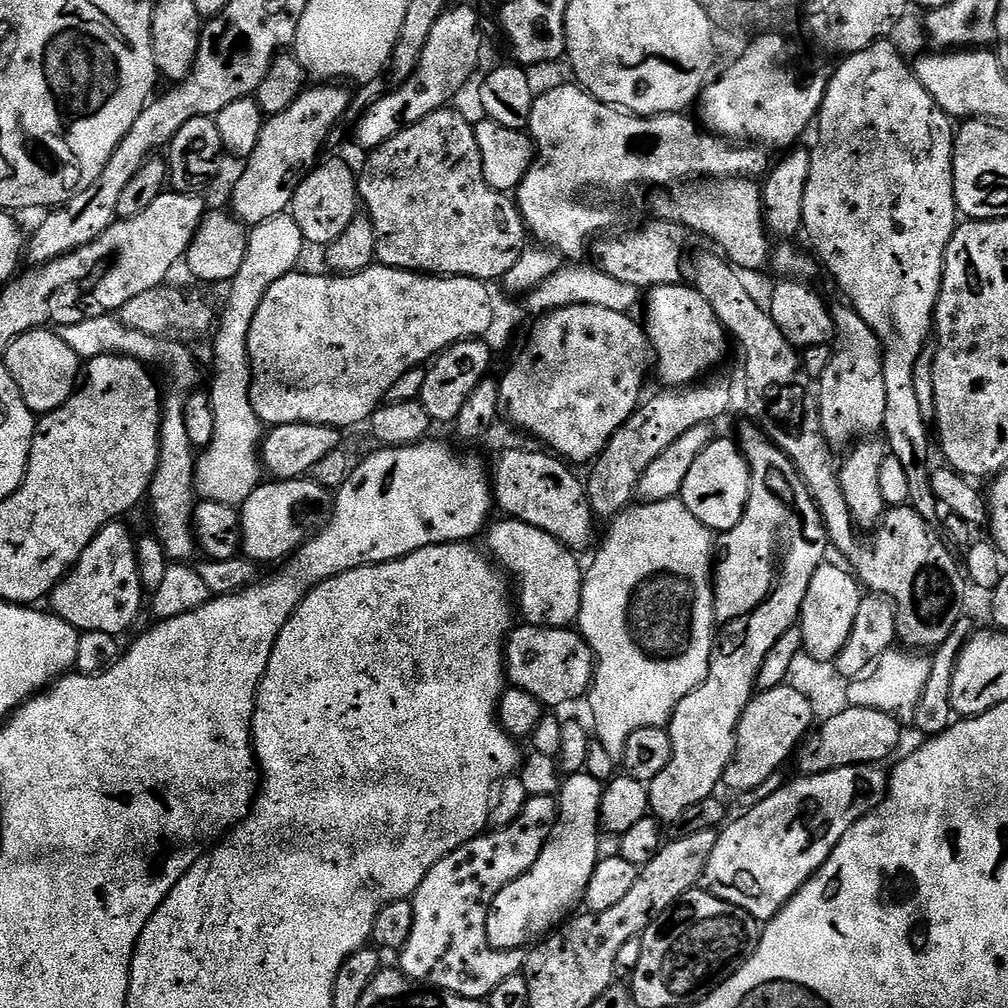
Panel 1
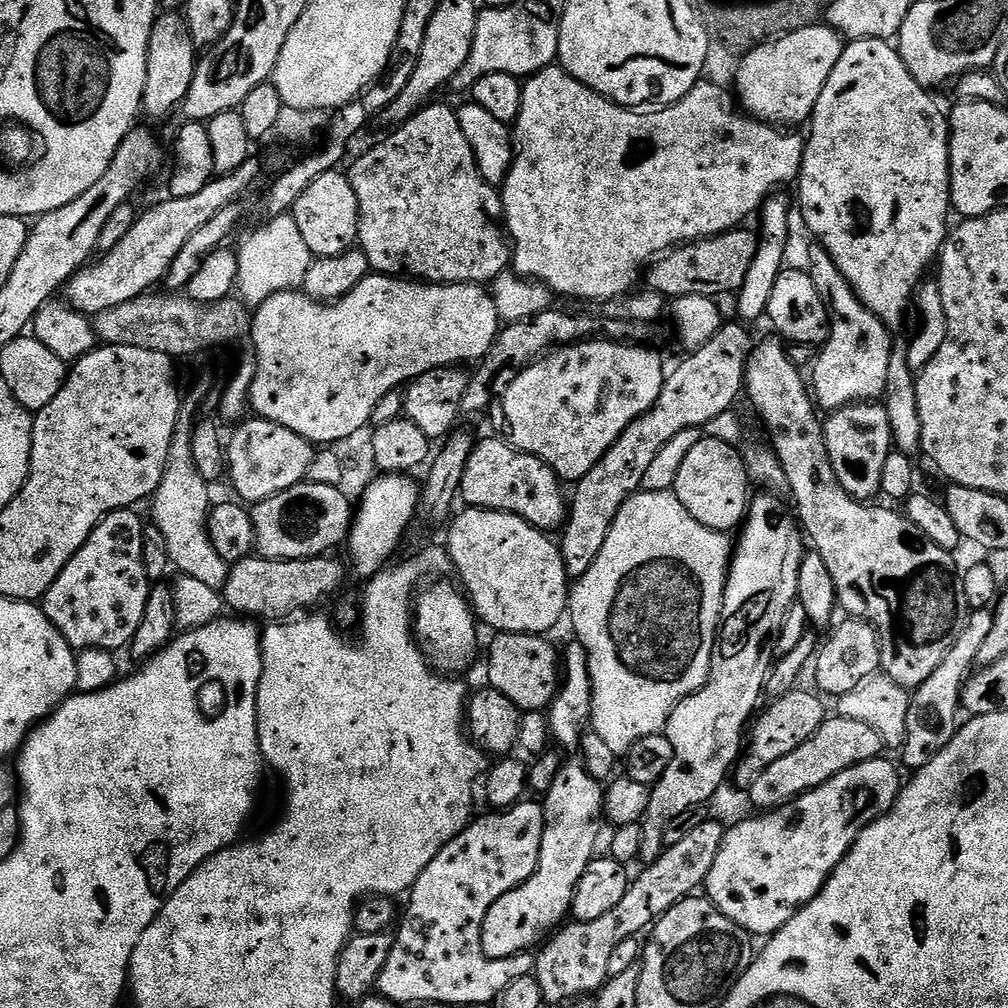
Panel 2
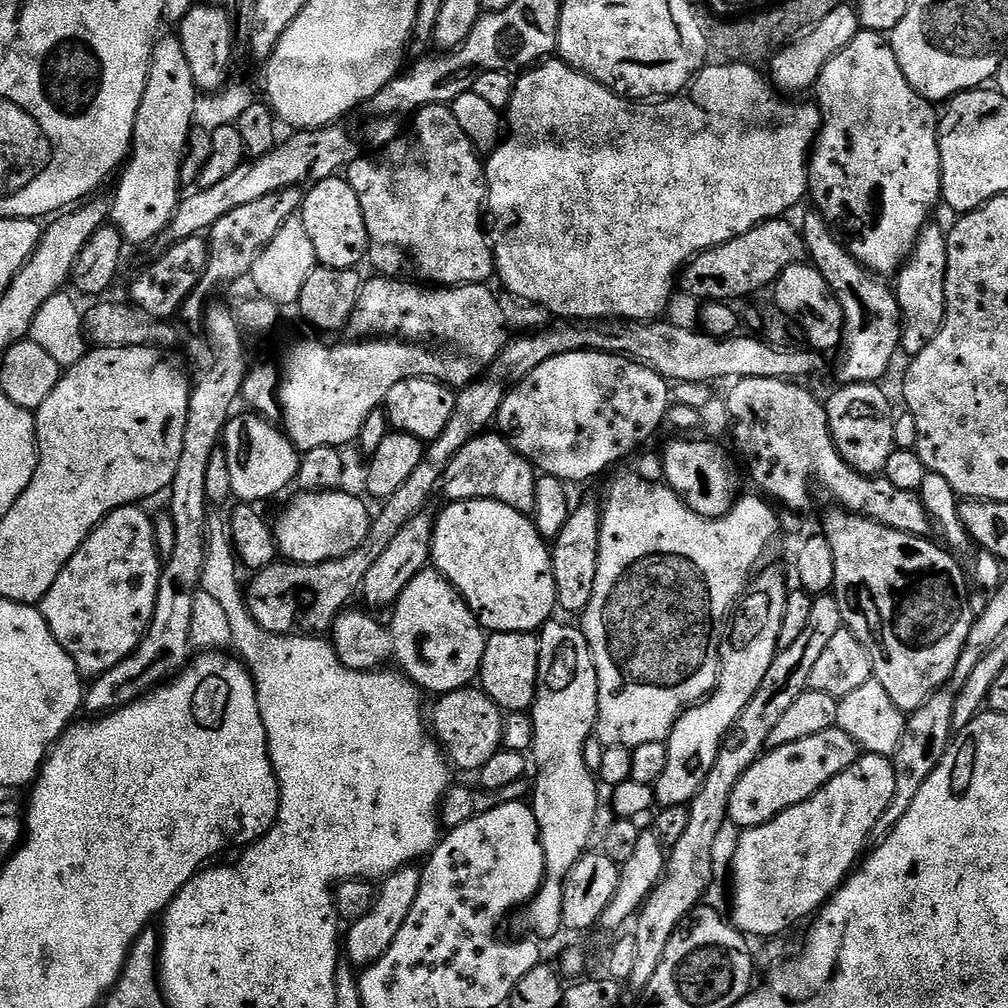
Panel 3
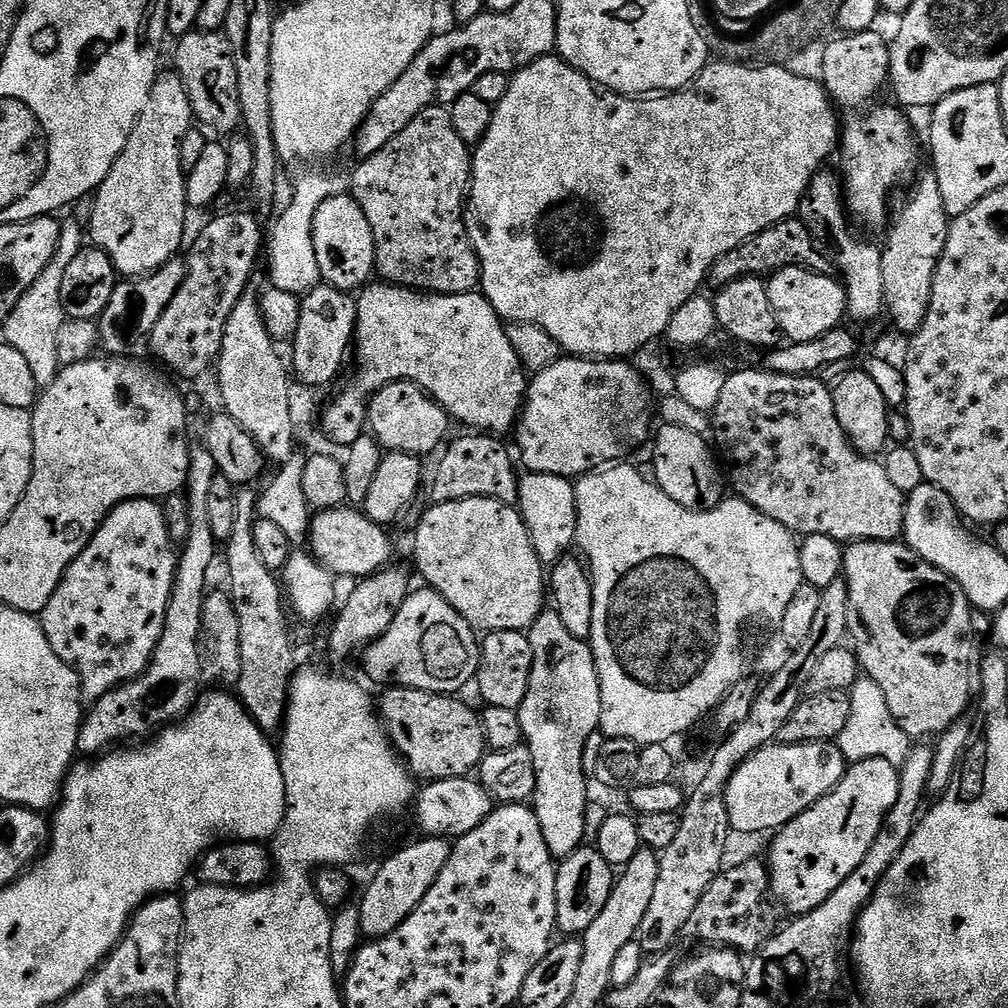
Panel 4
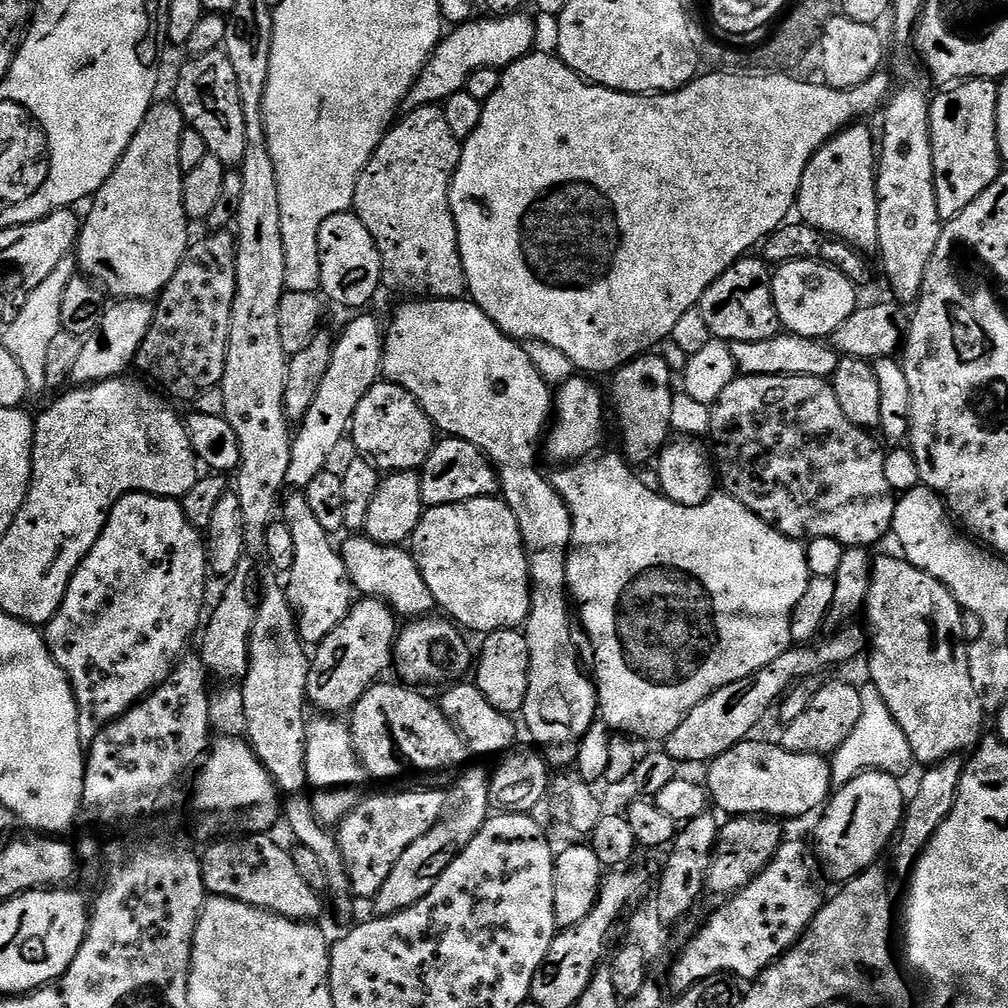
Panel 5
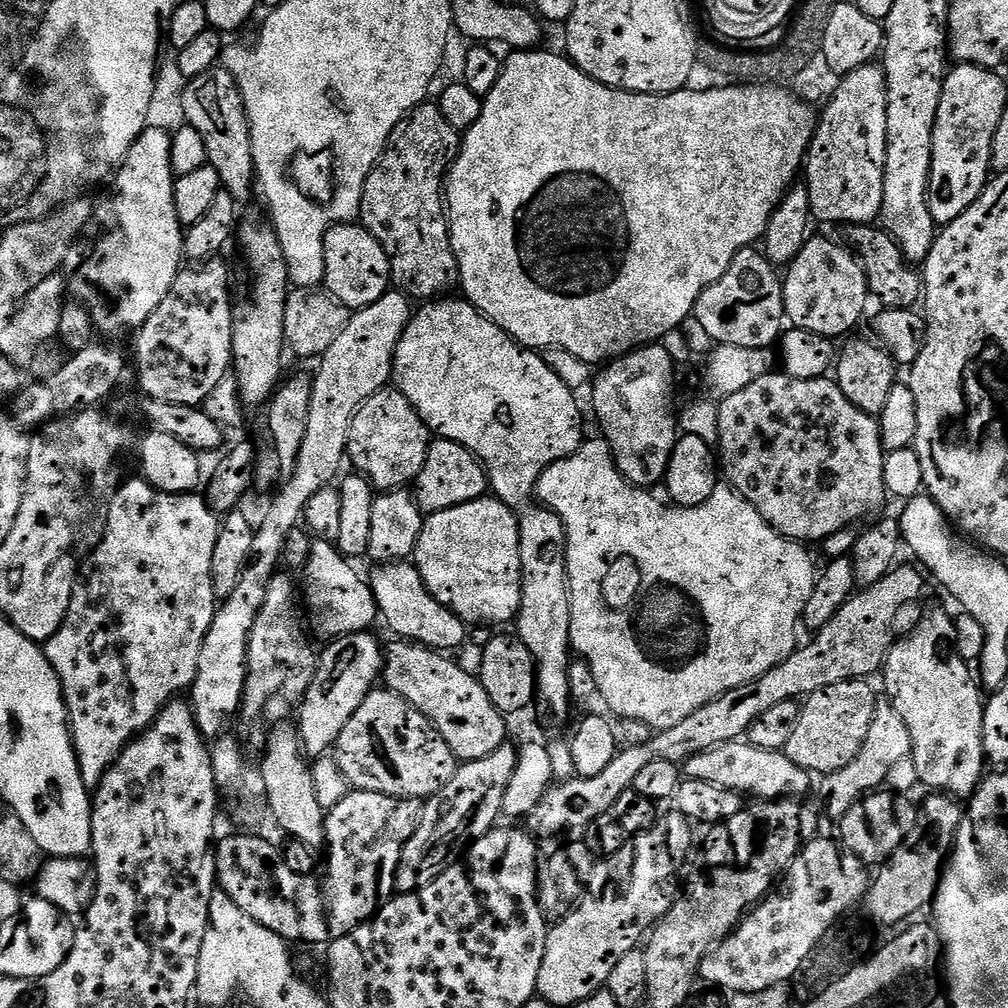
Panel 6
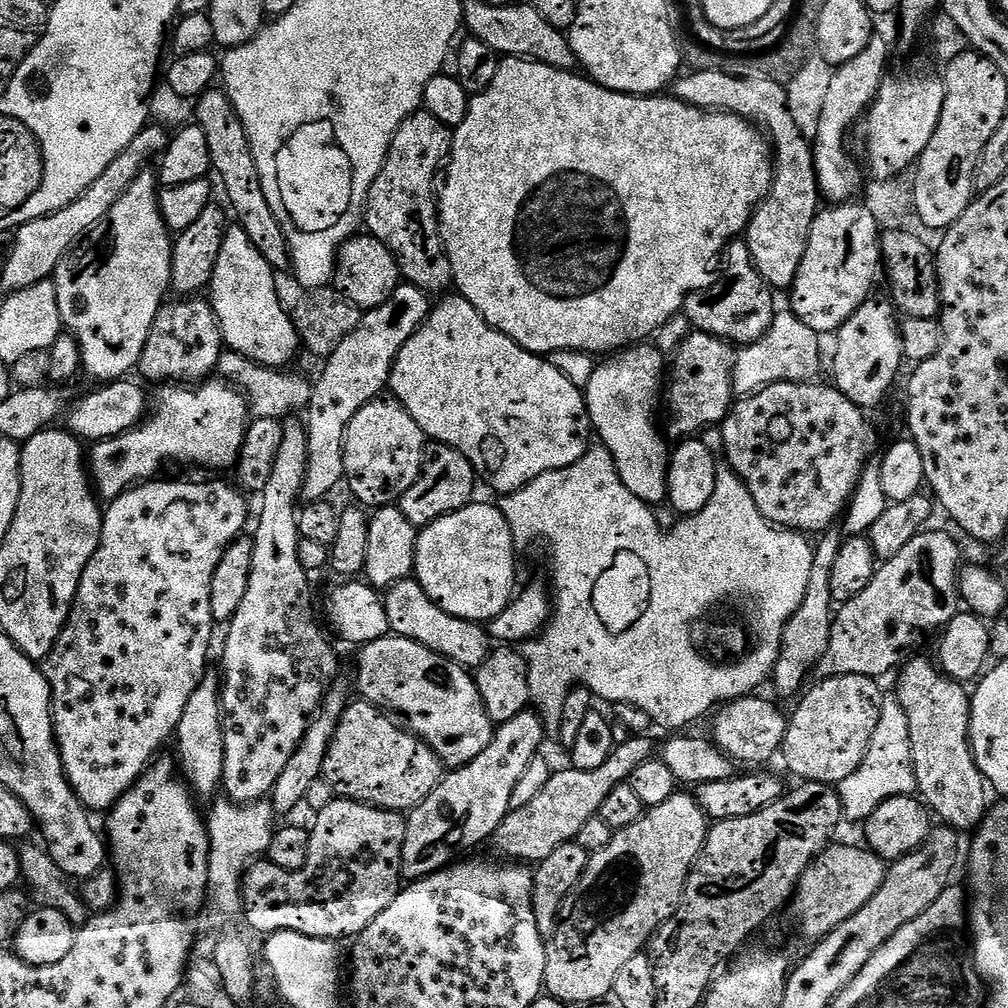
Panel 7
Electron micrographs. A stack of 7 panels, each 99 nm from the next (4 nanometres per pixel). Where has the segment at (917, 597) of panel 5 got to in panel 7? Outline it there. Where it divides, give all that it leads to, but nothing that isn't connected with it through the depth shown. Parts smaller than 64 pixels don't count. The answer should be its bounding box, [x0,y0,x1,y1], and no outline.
[894,659,990,834]

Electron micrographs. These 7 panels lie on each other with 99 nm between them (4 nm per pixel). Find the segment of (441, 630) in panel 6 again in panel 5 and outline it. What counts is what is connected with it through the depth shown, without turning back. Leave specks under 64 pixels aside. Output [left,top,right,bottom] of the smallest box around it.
[342,534,436,618]

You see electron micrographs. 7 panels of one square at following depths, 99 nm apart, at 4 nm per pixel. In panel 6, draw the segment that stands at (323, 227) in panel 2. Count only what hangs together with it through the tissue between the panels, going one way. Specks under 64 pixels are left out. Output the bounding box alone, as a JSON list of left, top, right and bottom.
[323,223,392,310]

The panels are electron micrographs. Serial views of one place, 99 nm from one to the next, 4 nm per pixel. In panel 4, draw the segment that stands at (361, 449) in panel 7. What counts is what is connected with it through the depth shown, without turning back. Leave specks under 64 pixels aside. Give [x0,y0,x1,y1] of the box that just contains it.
[366,380,450,458]

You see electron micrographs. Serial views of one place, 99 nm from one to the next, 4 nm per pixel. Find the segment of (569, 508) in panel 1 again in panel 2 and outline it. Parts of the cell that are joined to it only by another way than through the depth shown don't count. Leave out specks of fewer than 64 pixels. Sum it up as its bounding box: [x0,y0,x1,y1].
[459,439,569,530]

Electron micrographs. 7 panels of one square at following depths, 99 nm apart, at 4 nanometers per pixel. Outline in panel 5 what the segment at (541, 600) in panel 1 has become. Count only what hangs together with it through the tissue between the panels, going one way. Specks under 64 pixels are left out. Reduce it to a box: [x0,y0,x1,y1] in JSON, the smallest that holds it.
[410,496,532,634]

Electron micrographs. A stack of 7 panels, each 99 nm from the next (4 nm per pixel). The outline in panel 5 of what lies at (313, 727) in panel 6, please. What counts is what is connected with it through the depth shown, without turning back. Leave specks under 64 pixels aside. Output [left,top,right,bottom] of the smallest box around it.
[308,598,398,710]

